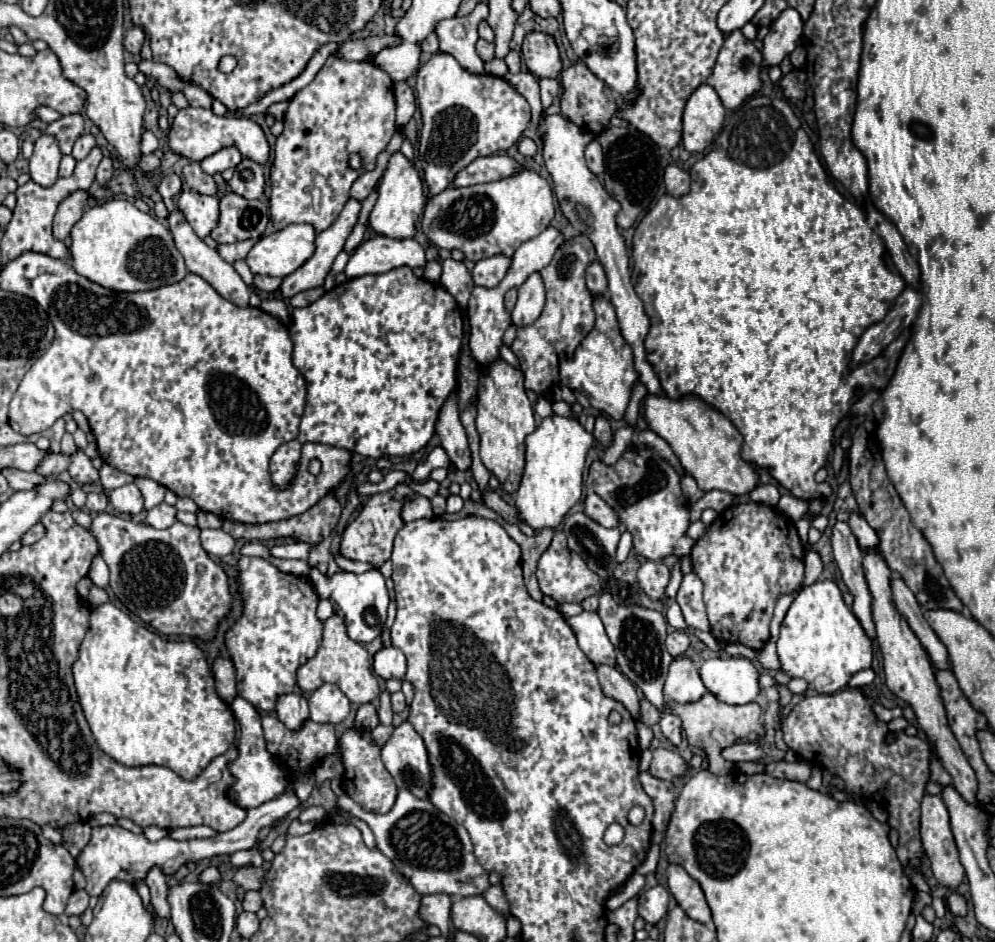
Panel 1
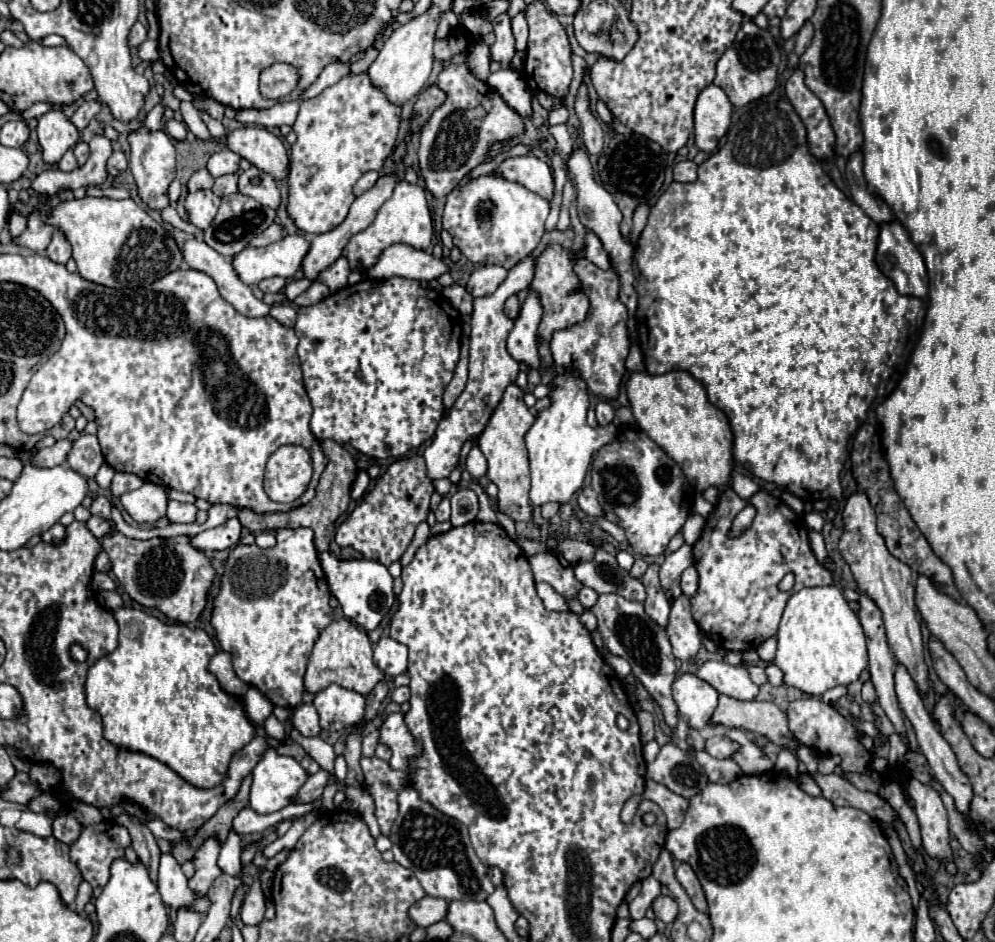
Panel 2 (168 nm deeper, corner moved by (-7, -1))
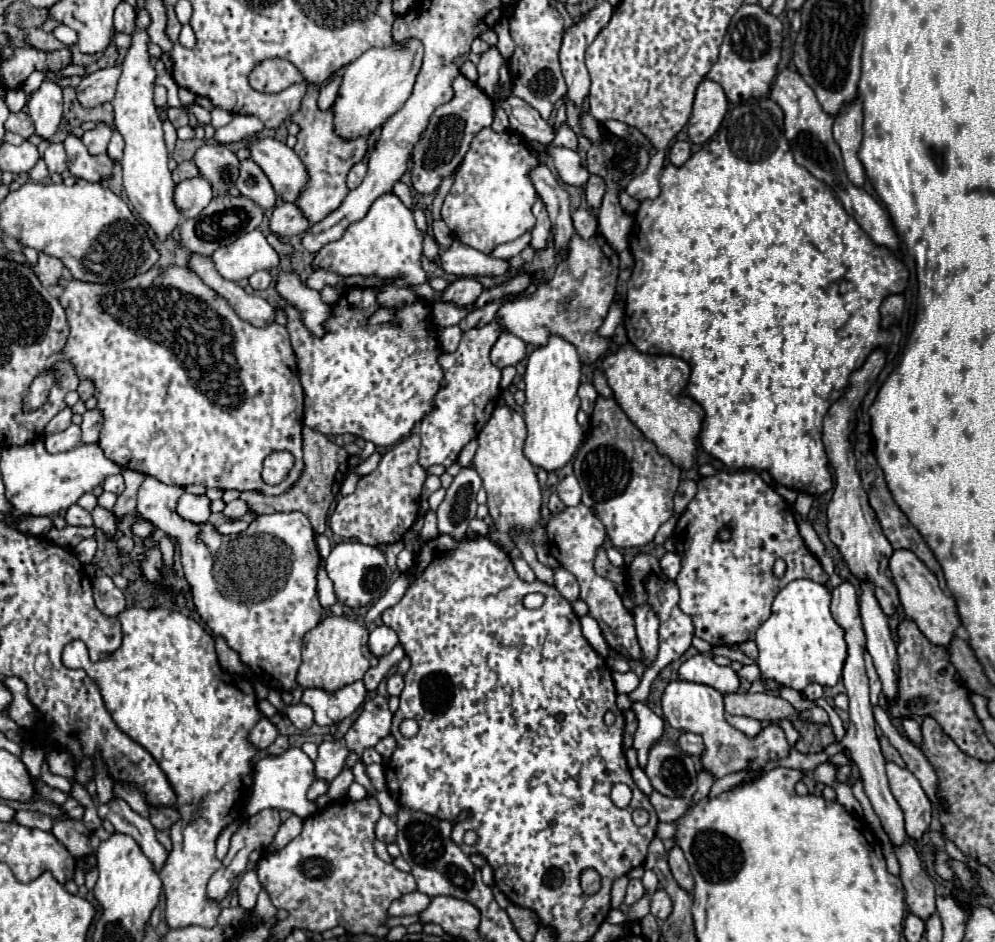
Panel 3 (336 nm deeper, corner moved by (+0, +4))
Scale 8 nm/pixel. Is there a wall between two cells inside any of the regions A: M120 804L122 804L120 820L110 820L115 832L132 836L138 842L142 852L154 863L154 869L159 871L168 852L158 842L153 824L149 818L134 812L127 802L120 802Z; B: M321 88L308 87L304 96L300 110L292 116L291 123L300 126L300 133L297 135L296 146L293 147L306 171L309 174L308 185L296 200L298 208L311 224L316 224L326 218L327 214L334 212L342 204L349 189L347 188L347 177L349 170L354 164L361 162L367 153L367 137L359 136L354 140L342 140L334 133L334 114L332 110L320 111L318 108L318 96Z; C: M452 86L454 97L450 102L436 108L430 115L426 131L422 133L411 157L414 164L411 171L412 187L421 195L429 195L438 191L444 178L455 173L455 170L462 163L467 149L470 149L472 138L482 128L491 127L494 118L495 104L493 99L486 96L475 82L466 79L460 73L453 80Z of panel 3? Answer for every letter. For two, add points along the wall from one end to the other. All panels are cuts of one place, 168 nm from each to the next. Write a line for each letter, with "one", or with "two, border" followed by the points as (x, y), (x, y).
A: one
B: one
C: one

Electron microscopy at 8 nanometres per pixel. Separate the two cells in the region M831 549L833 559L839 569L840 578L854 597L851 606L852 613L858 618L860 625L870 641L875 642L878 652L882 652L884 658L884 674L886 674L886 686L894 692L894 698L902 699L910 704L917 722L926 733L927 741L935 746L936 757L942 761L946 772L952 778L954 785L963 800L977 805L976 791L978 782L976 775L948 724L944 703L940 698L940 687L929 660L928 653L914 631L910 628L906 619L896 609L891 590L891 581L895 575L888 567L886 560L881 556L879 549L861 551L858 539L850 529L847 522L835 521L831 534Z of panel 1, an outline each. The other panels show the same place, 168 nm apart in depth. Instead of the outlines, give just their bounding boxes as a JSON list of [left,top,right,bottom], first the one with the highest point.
[[831,521,877,642],[861,549,978,805]]

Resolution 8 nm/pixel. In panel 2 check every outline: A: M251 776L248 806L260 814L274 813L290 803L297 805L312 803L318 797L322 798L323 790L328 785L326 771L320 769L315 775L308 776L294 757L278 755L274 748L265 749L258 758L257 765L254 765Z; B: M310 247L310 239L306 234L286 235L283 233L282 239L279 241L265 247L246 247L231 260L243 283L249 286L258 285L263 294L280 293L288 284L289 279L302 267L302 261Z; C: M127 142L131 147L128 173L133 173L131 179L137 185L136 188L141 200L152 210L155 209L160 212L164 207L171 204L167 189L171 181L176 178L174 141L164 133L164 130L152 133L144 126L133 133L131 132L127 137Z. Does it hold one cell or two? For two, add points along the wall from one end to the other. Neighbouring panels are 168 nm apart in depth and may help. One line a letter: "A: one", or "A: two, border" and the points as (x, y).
A: two, border (308, 776), (290, 800), (291, 802)
B: two, border (288, 281), (282, 276), (275, 275), (263, 278), (258, 284)
C: one

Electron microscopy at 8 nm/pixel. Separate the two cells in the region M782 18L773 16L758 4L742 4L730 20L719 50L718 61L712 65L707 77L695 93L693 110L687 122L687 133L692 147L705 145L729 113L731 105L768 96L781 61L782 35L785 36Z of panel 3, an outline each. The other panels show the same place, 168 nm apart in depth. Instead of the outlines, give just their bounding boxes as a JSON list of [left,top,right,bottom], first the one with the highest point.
[[707,4,785,106],[687,78,731,147]]

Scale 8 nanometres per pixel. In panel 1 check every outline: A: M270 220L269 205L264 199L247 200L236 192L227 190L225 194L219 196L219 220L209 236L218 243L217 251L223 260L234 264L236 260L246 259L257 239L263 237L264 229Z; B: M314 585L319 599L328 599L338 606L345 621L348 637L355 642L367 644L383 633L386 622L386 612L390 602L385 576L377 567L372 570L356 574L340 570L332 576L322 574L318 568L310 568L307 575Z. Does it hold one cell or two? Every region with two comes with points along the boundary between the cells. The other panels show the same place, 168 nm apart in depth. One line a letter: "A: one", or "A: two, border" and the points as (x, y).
A: two, border (256, 239), (247, 238), (218, 245)
B: one

